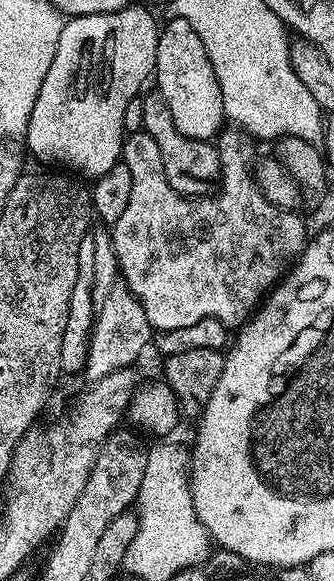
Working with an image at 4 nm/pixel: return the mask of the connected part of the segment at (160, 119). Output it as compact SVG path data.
M156 91L149 92L141 97L143 103L141 127L144 132L151 135L151 139L155 139L155 144L159 147L159 159L163 159L163 171L167 175L167 183L185 197L206 196L218 184L221 176L221 160L217 154L216 144L213 141L193 139L183 135L183 131L175 127L171 119L171 107L167 107L163 95Z

